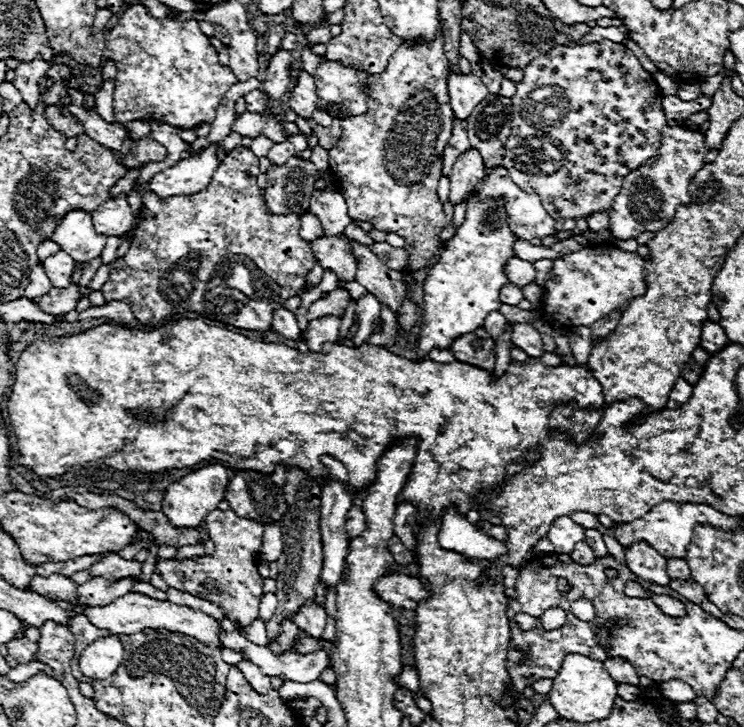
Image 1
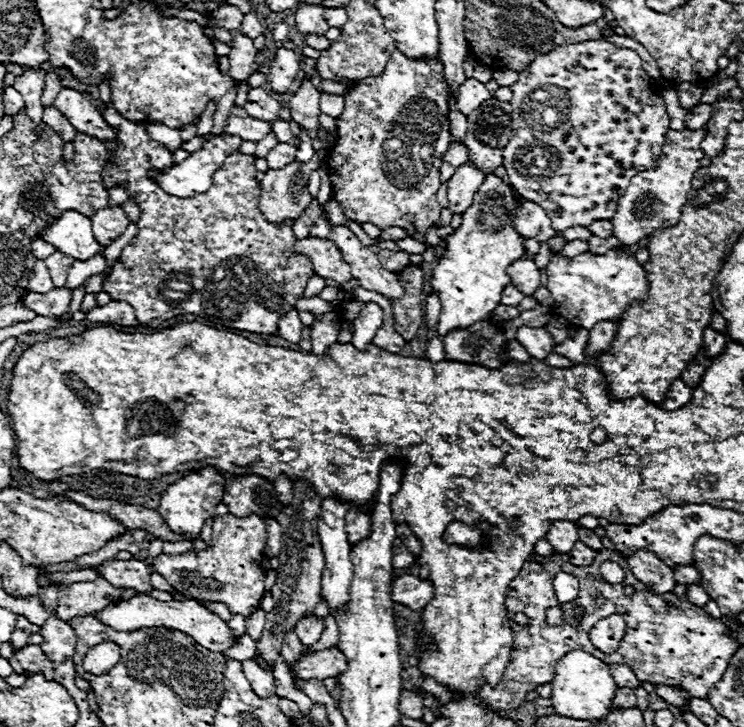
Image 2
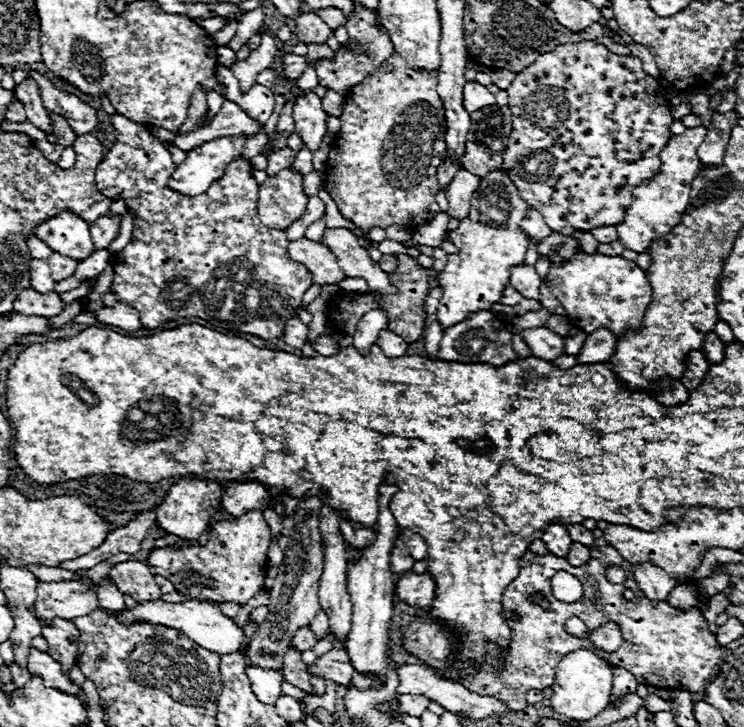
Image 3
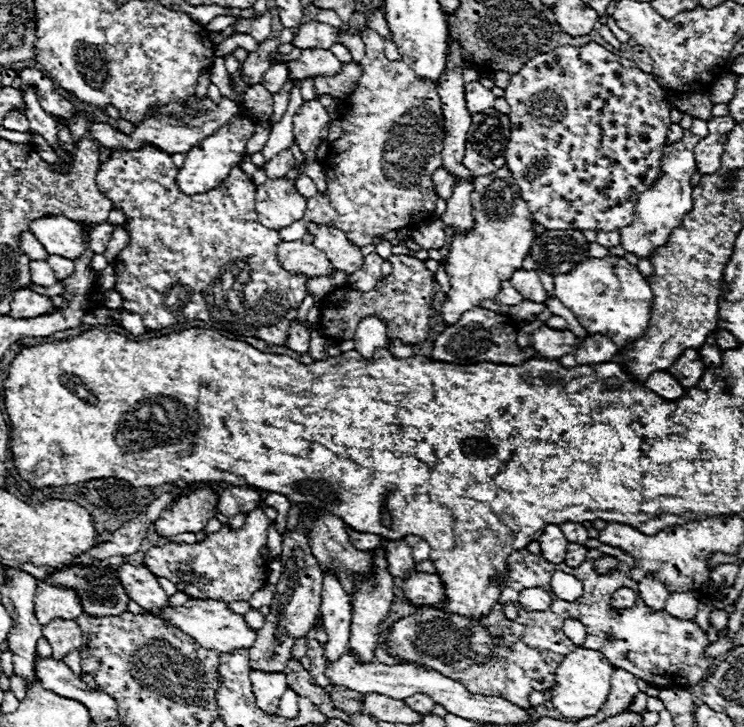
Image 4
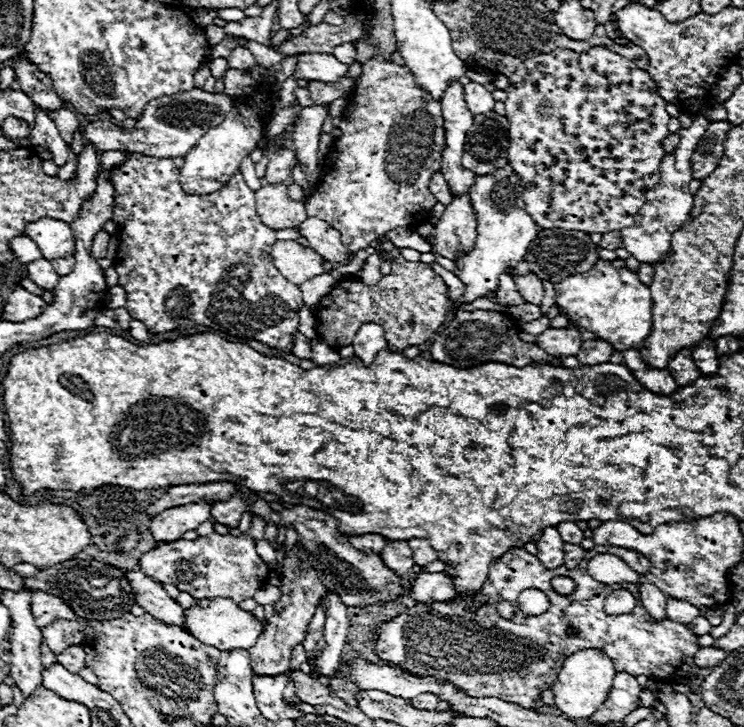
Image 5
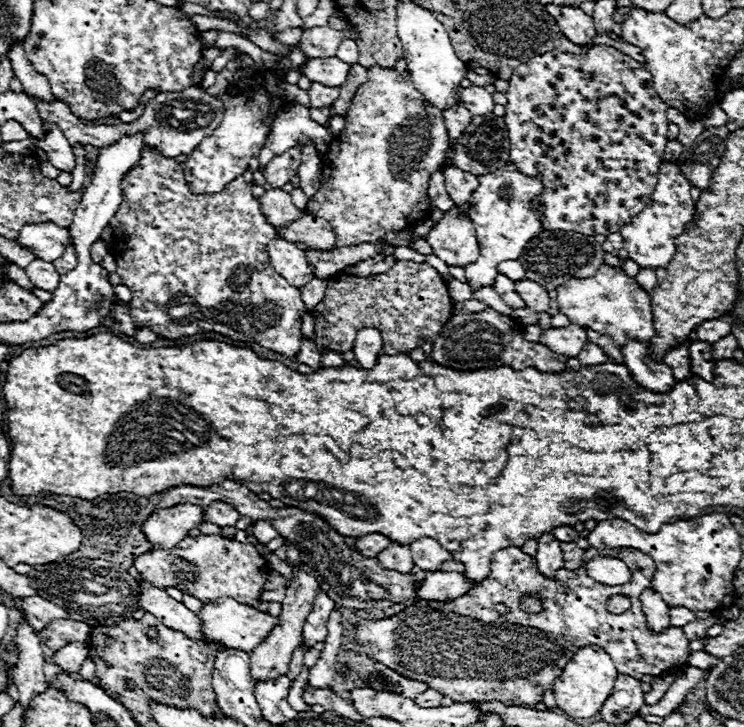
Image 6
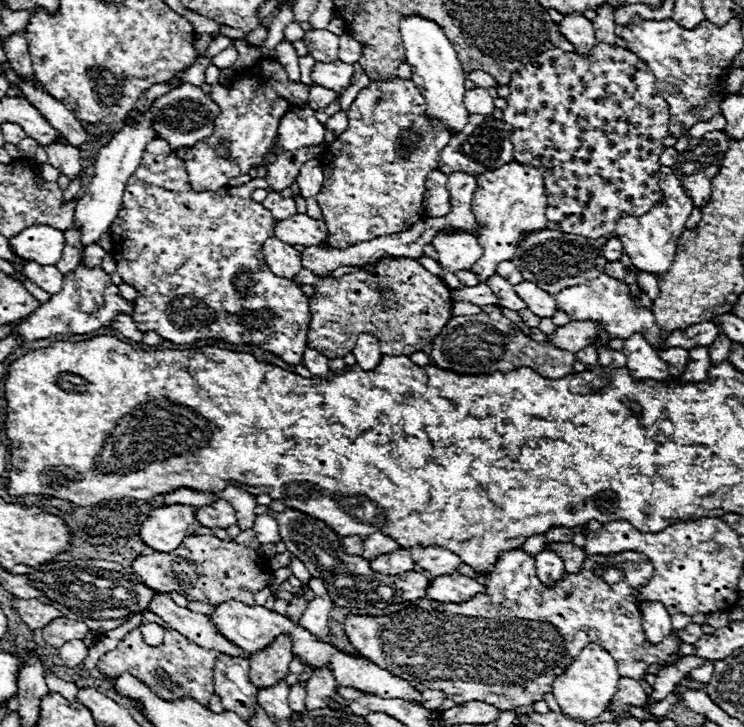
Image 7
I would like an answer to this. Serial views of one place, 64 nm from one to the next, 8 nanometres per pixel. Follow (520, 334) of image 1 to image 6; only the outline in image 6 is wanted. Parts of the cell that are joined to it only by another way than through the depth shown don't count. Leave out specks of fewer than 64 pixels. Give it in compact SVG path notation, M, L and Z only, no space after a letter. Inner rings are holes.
M570 324L570 326L564 326L564 328L544 330L542 336L540 336L540 342L550 346L552 352L566 354L566 356L574 358L574 356L578 356L582 346L588 342L588 334L586 334L584 326Z

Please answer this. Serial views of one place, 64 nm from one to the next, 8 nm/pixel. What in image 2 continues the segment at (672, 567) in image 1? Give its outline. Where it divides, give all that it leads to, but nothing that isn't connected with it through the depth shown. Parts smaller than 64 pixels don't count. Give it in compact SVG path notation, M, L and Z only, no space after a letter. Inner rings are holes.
M676 566L673 574L677 583L685 585L698 583L700 580L700 573L694 566Z

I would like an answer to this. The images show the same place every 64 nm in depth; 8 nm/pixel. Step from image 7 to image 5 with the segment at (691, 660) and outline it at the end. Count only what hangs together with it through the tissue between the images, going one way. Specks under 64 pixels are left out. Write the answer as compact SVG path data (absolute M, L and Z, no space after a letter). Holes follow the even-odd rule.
M710 646L710 648L700 648L700 652L698 652L694 658L696 658L696 662L698 662L700 668L712 668L712 666L716 666L718 660L724 658L724 656L726 656L726 652L714 650L714 648Z

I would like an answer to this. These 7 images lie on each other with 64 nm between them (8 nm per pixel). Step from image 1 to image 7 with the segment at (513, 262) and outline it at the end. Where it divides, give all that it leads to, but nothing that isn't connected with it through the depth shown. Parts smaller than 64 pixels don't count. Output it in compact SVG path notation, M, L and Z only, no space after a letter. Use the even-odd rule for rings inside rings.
M520 282L514 286L518 296L526 302L526 306L538 316L538 318L552 318L558 310L556 298L552 294L546 294L532 282Z

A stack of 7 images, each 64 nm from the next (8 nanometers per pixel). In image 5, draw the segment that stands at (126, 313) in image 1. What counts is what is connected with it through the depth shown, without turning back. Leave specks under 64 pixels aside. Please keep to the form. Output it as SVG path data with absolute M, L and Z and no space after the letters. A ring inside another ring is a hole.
M132 320L132 322L130 322L130 334L132 334L136 340L140 340L140 342L144 342L144 340L150 338L150 330L148 330L140 320Z

